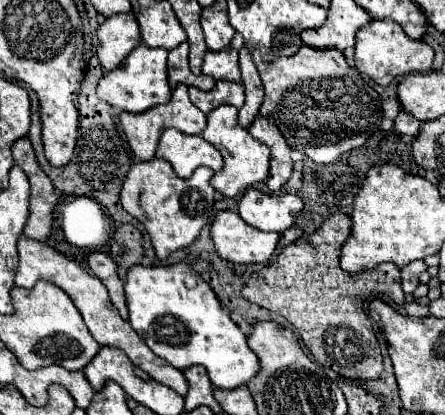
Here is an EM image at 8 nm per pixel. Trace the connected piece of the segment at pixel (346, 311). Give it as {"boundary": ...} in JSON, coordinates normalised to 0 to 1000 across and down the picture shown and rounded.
{"boundary":[[[762,511],[712,535],[712,545],[694,530],[699,520],[681,520],[681,569],[640,593],[618,631],[564,660],[542,708],[564,733],[631,757],[672,800],[681,829],[712,872],[739,882],[762,906],[811,916],[852,911],[861,896],[856,839],[834,771],[816,752],[816,723],[829,708],[856,708],[883,733],[910,733],[897,646],[870,631],[829,655],[771,655],[762,641],[762,607],[784,569],[789,525]]]}

